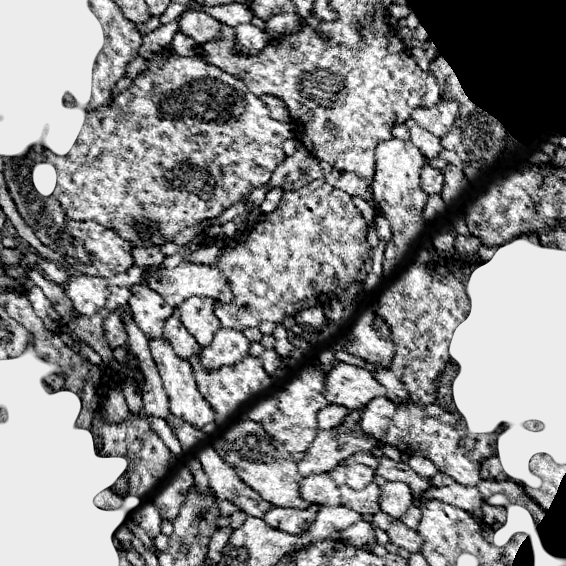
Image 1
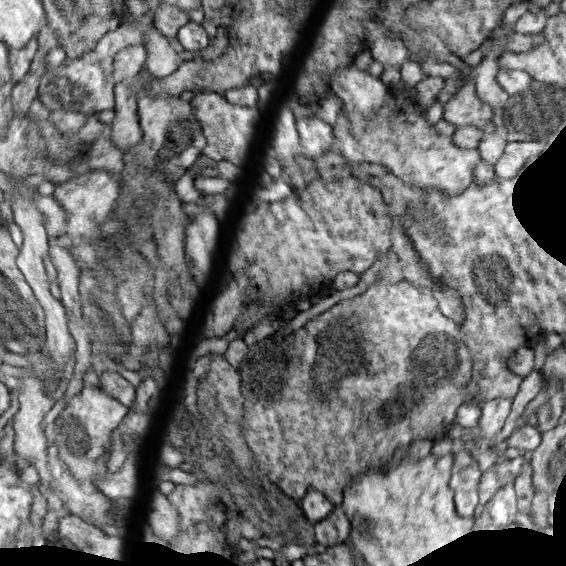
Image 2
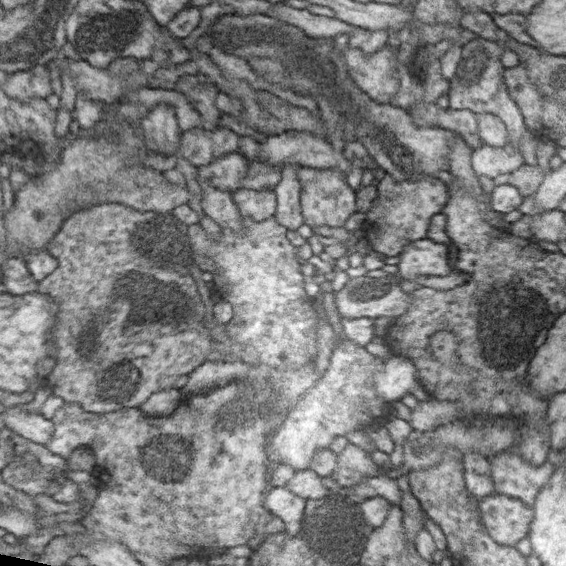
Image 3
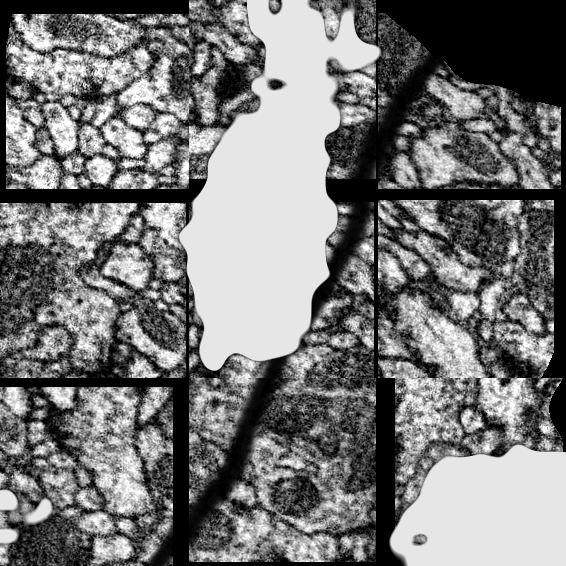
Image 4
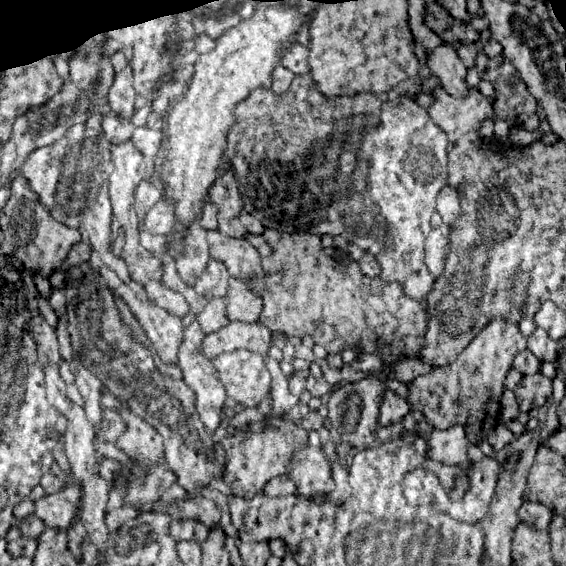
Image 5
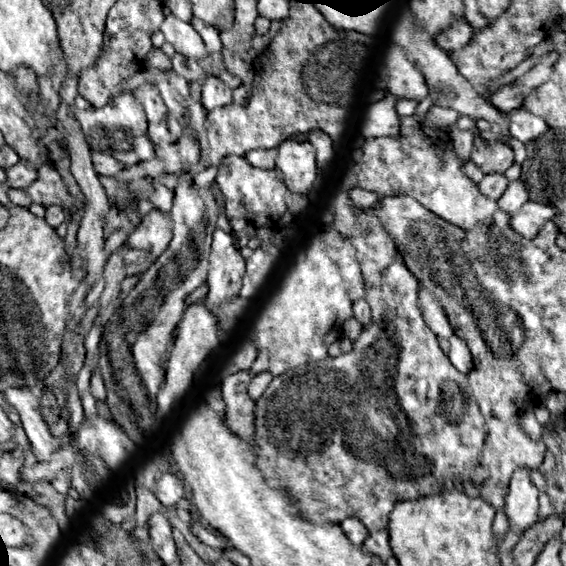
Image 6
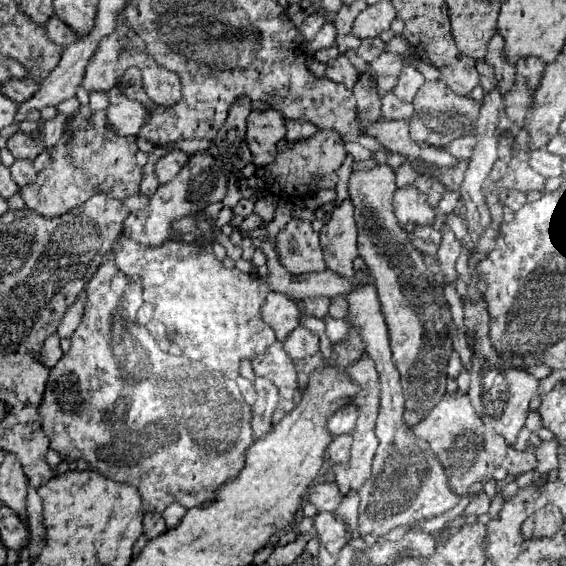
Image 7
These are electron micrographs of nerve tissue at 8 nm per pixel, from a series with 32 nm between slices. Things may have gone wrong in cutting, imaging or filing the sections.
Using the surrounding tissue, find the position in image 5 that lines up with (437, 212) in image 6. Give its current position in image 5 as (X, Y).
(471, 345)

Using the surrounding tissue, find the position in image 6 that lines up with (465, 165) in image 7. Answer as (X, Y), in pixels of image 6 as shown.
(103, 182)

